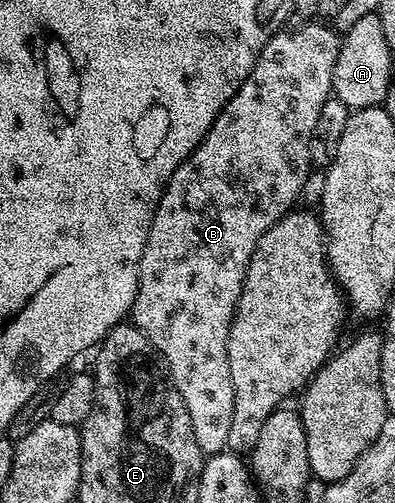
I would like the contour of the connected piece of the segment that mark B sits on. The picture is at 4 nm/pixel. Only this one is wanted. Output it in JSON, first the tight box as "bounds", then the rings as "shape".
{"bounds":[131,22,341,458],"shape":[[[310,22],[305,24],[301,28],[290,27],[288,30],[282,30],[276,32],[273,37],[267,41],[263,46],[263,50],[257,53],[257,65],[251,70],[251,74],[243,82],[243,86],[239,86],[239,90],[236,94],[230,98],[227,102],[227,106],[223,106],[223,110],[215,118],[215,122],[211,126],[211,130],[207,130],[207,134],[203,138],[203,142],[199,145],[194,152],[188,156],[183,163],[175,170],[175,174],[170,178],[168,184],[165,186],[164,192],[161,194],[161,201],[159,206],[155,210],[155,218],[151,222],[151,230],[147,234],[147,242],[143,246],[143,254],[141,255],[141,261],[139,262],[139,270],[137,271],[137,293],[135,294],[135,302],[133,303],[133,311],[131,313],[131,322],[133,323],[143,335],[151,342],[154,353],[163,361],[164,367],[167,369],[167,375],[174,388],[177,389],[179,398],[183,398],[183,406],[187,410],[187,418],[191,418],[191,426],[193,427],[193,433],[195,434],[195,446],[199,446],[202,457],[208,458],[224,452],[227,449],[227,433],[231,430],[231,413],[235,410],[235,386],[231,386],[231,366],[229,365],[229,359],[227,358],[227,338],[229,337],[229,331],[231,330],[231,322],[233,321],[233,315],[237,309],[237,303],[239,302],[239,294],[243,290],[243,281],[245,280],[245,271],[247,266],[251,262],[251,254],[255,250],[255,246],[259,242],[259,238],[263,238],[263,234],[267,234],[267,230],[271,230],[271,226],[275,226],[275,222],[279,222],[284,218],[288,212],[294,211],[297,199],[301,196],[301,191],[305,188],[305,183],[309,180],[309,172],[311,173],[311,165],[309,163],[309,147],[311,146],[311,134],[315,130],[315,122],[319,122],[319,113],[323,110],[323,106],[329,99],[331,99],[331,93],[333,91],[333,71],[335,70],[335,62],[337,61],[337,51],[341,49],[341,36],[333,30],[328,23],[325,22]]]}

